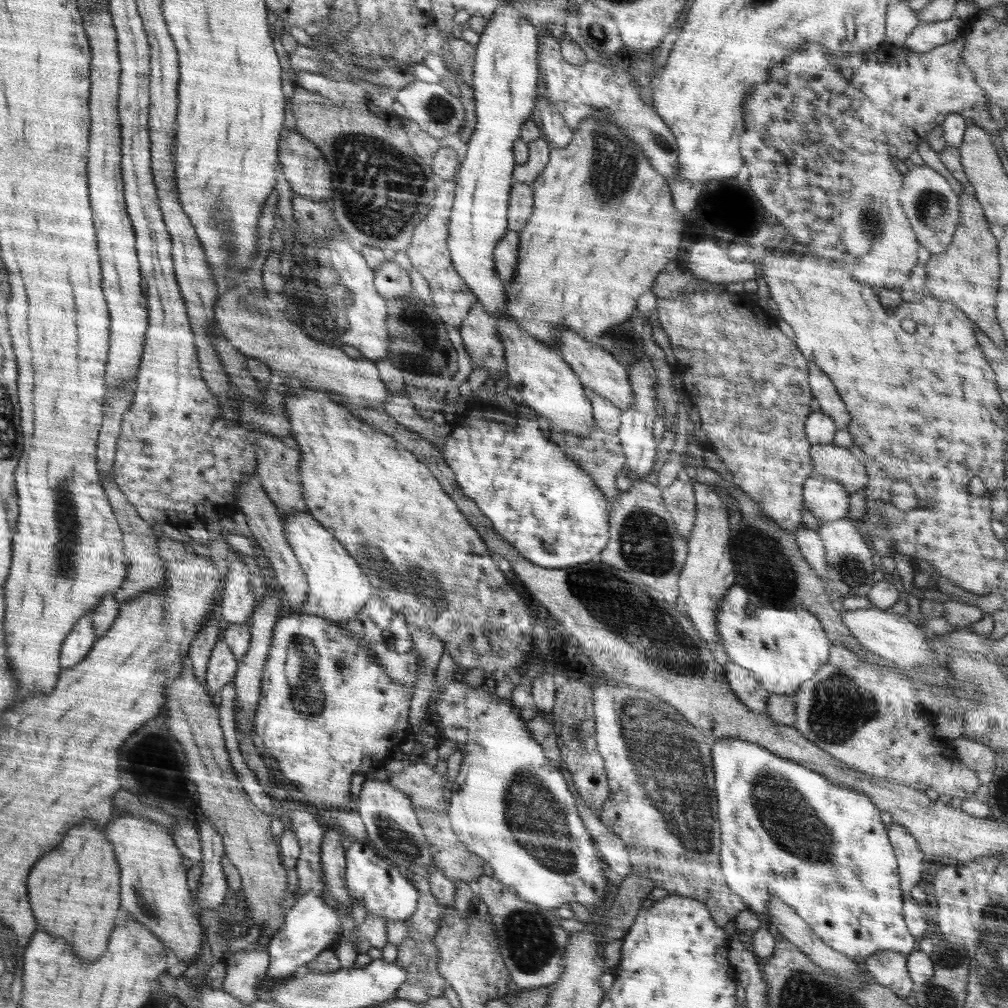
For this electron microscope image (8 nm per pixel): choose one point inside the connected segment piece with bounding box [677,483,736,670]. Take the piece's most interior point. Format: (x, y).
(708, 571)

